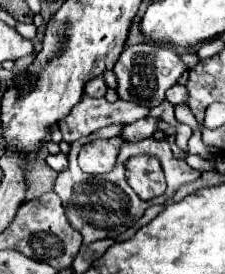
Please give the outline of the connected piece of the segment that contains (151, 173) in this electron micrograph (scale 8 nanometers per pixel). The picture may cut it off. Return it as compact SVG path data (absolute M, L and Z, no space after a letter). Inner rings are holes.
M131 156L125 164L125 180L141 200L151 200L165 192L163 170L155 156Z

